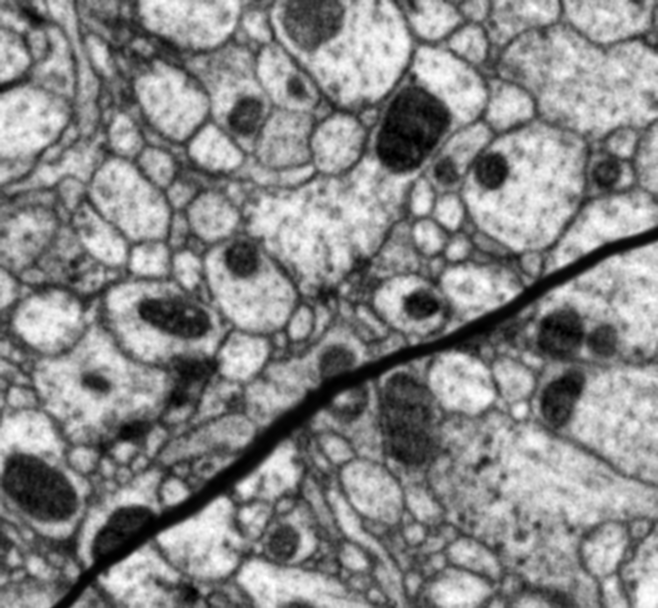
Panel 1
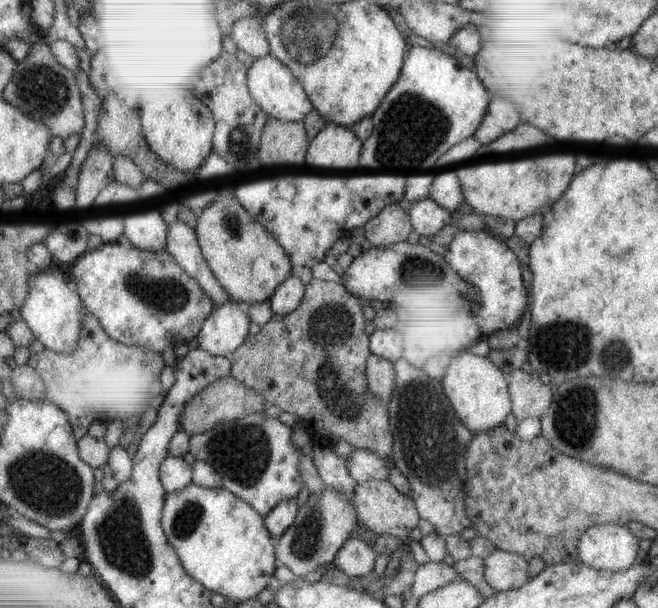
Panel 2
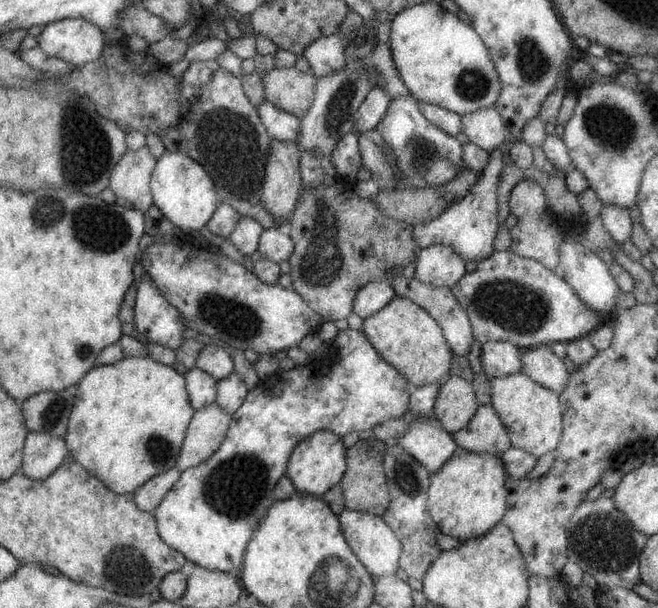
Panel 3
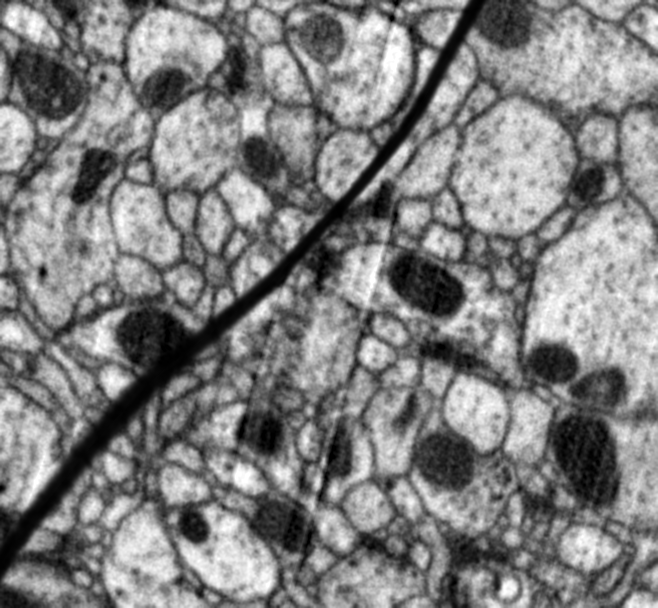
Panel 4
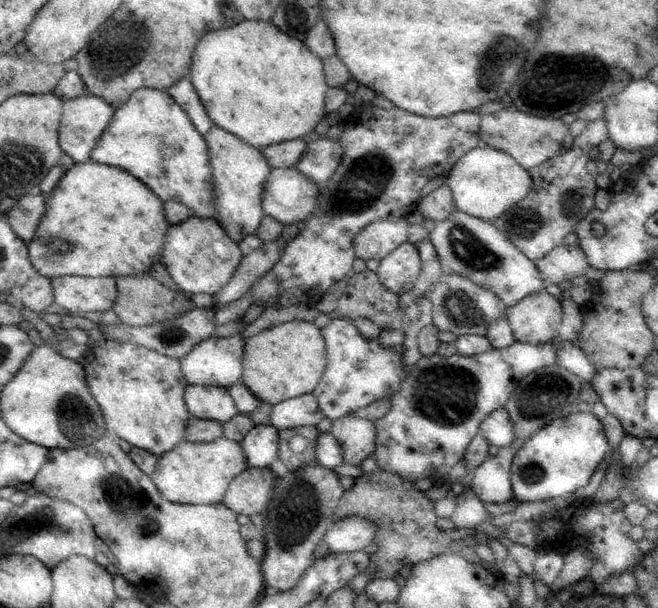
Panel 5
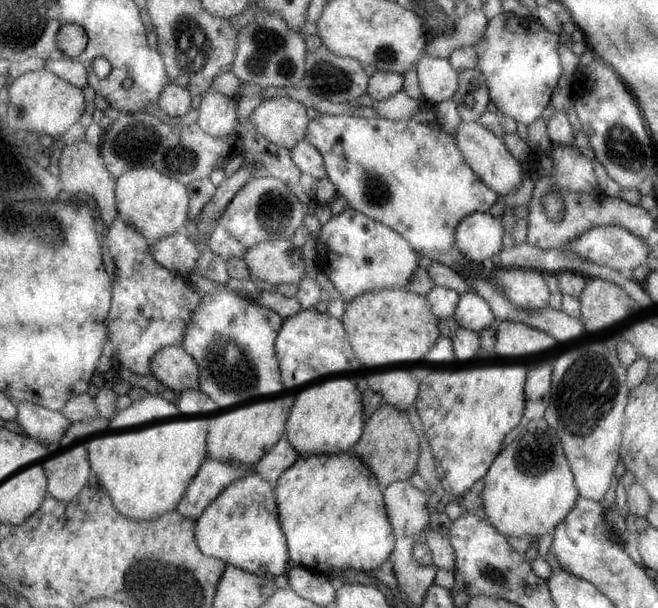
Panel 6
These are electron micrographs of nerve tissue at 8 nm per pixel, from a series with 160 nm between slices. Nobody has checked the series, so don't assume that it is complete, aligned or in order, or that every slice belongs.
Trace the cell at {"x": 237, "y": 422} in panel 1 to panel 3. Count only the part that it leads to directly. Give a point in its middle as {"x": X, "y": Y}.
{"x": 420, "y": 206}

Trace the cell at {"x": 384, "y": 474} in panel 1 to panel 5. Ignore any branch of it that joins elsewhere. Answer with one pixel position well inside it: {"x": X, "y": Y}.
{"x": 536, "y": 320}

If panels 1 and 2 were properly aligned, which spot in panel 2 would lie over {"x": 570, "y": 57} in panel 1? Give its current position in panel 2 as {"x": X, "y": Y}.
{"x": 560, "y": 61}

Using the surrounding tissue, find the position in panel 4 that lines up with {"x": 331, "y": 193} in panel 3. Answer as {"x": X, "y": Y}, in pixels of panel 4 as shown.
{"x": 323, "y": 407}

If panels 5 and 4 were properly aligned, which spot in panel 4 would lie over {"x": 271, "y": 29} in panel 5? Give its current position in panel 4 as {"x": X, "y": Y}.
{"x": 570, "y": 170}

